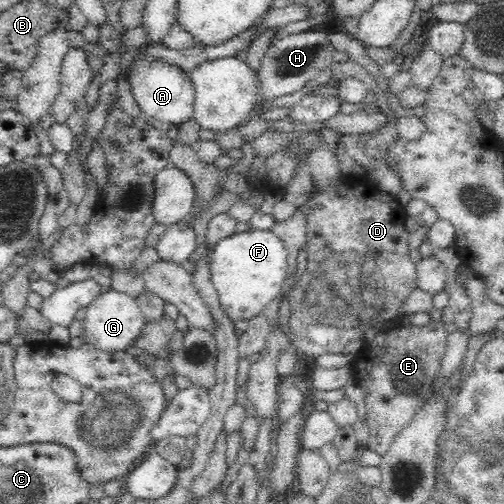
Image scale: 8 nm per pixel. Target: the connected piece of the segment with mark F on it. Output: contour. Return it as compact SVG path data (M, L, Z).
M250 228L228 235L213 246L210 254L210 278L218 291L220 307L232 320L248 320L262 314L266 304L282 292L288 271L284 242L271 230Z

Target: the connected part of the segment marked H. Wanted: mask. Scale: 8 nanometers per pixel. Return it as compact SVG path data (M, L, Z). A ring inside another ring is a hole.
M318 30L300 31L274 39L262 56L260 68L257 71L261 96L266 100L274 101L276 98L300 90L318 72L322 72L335 62L334 52L336 52L336 49L328 38L328 34Z

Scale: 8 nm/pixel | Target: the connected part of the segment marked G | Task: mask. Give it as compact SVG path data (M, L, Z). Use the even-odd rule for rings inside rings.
M109 288L100 292L100 296L94 298L86 307L82 324L85 330L84 338L86 342L93 344L100 350L122 352L128 346L132 346L135 338L138 338L138 335L142 332L146 320L142 316L140 307L136 304L135 297Z

